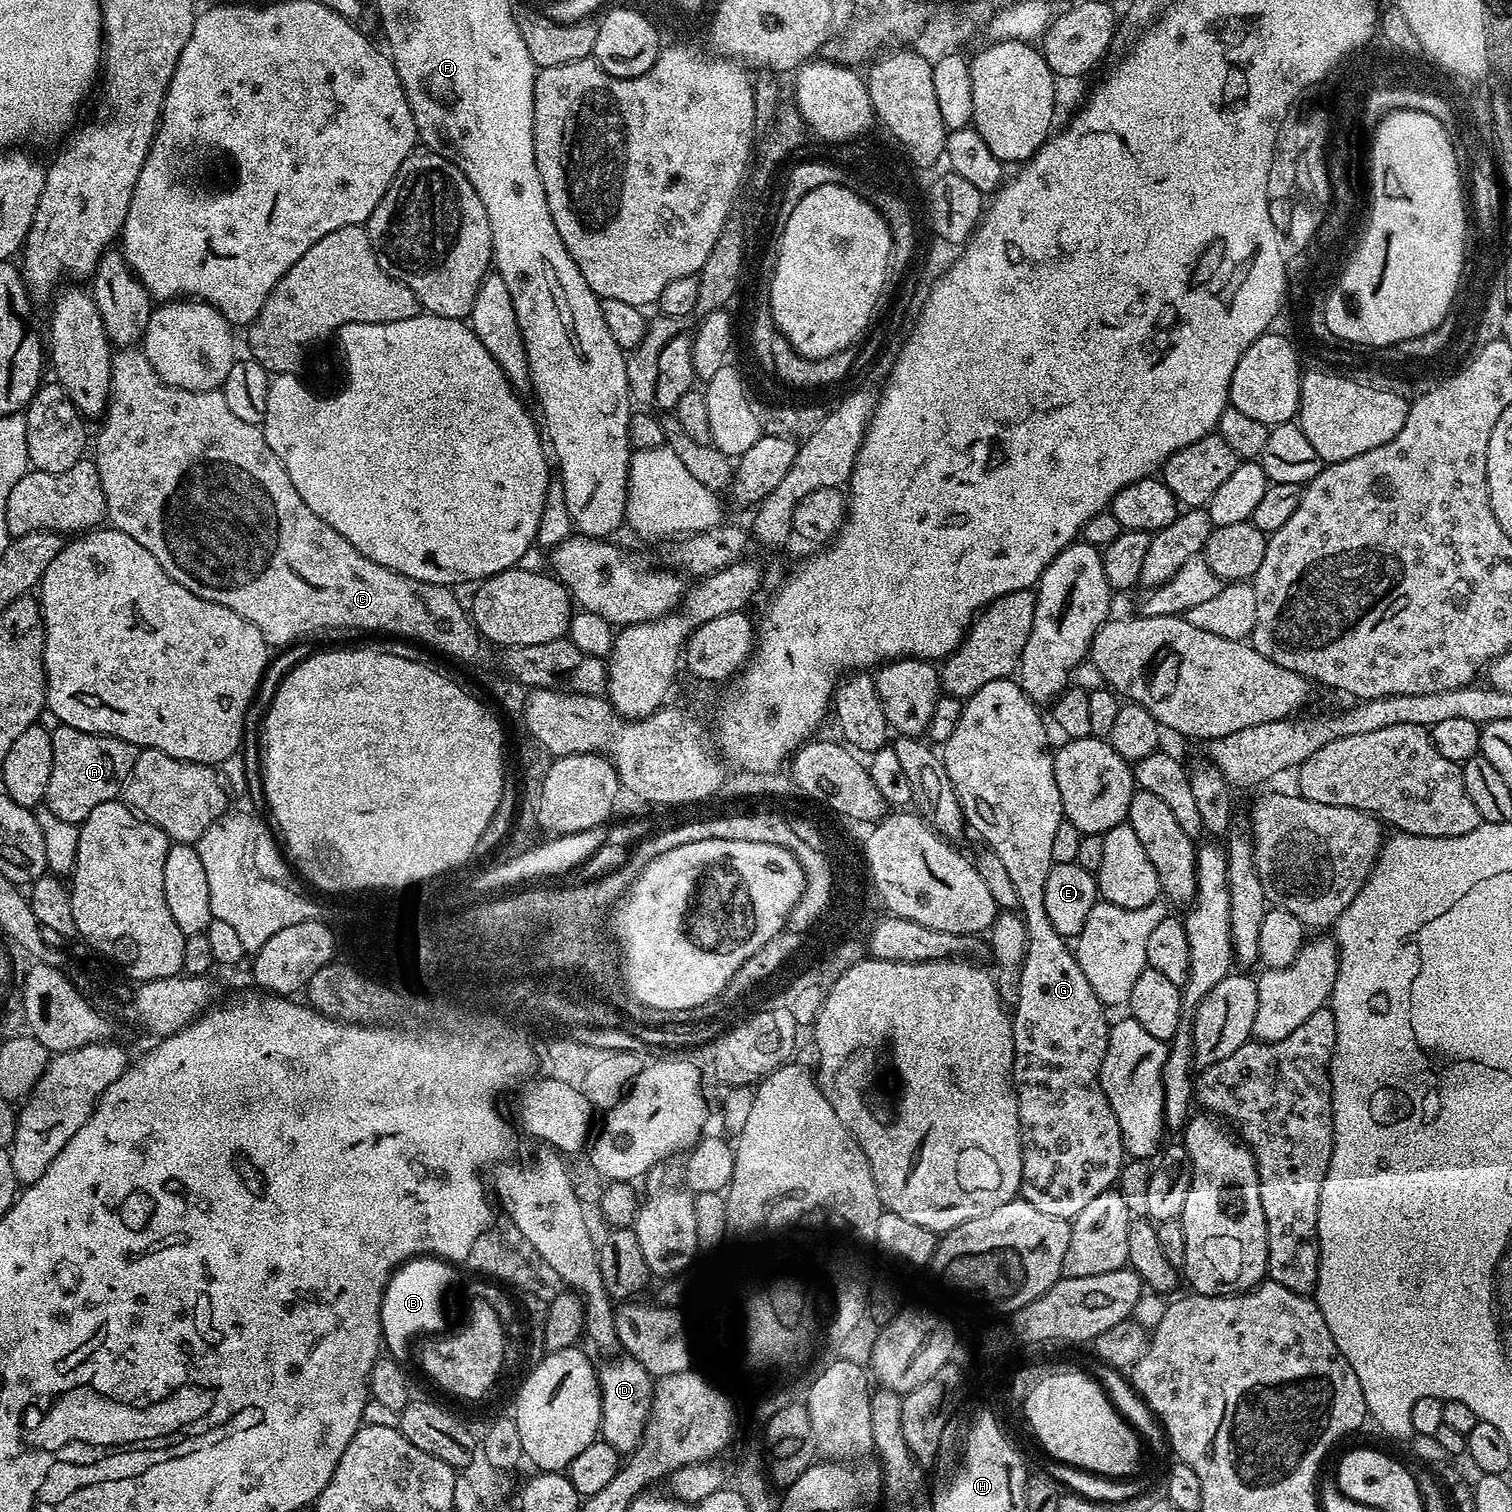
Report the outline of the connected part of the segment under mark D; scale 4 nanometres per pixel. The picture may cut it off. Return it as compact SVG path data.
M628 1356L615 1357L610 1364L599 1365L600 1436L617 1453L628 1454L639 1444L640 1436L651 1408L654 1380L648 1371Z

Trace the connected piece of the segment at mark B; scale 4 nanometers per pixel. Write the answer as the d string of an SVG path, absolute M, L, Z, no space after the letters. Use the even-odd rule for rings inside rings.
M416 1257L401 1264L393 1272L380 1304L381 1337L387 1353L393 1360L407 1361L410 1340L416 1334L434 1334L441 1331L442 1298L455 1280L456 1272L451 1263L439 1257Z

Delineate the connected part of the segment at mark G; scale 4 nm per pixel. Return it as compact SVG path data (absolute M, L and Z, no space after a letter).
M1015 679L995 680L986 682L982 690L978 690L973 696L964 700L962 718L958 718L958 726L954 726L954 734L942 745L942 759L946 774L953 784L953 790L960 800L961 810L969 829L976 831L985 840L987 847L1006 866L1006 875L1010 882L1014 882L1014 890L1018 894L1020 907L1018 912L1023 917L1025 928L1028 931L1027 952L1021 966L1021 984L1018 986L1018 996L1011 1013L1012 1033L1014 1034L1014 1062L1012 1063L1012 1085L1016 1088L1018 1098L1018 1118L1020 1119L1020 1149L1022 1150L1022 1178L1020 1179L1019 1195L1034 1210L1043 1210L1045 1214L1054 1214L1054 1218L1062 1218L1071 1221L1078 1214L1082 1214L1083 1208L1098 1194L1109 1191L1119 1181L1120 1170L1126 1163L1126 1153L1122 1146L1122 1134L1118 1130L1118 1118L1114 1118L1114 1110L1110 1110L1110 1102L1100 1085L1100 1067L1106 1054L1108 1045L1108 1030L1110 1020L1104 1017L1105 1005L1100 1002L1100 995L1090 986L1086 974L1082 974L1082 966L1076 960L1076 953L1070 947L1069 941L1054 930L1054 922L1046 914L1046 874L1052 869L1052 855L1050 845L1054 843L1054 834L1058 831L1060 821L1064 819L1062 810L1062 798L1058 794L1058 782L1054 782L1054 766L1052 758L1053 749L1048 749L1048 732L1044 729L1044 720L1040 717L1041 709L1037 707L1031 698L1020 689Z

